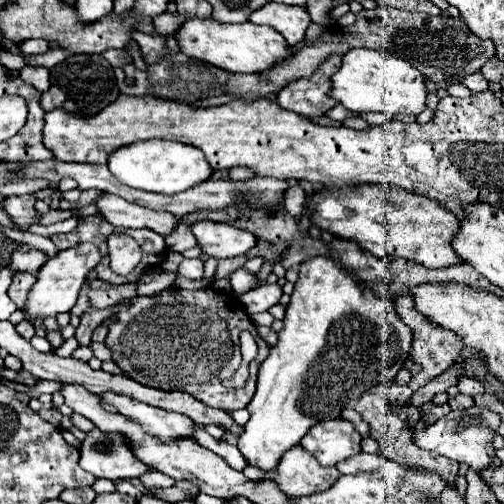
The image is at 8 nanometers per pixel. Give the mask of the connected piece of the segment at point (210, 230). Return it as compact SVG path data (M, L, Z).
M214 221L194 223L192 233L196 235L202 253L216 259L244 255L258 243L258 239L252 233L226 223L214 223Z

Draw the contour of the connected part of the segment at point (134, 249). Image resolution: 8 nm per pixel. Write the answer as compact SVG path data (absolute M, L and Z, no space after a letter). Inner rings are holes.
M112 233L108 237L108 247L110 247L110 267L116 274L129 274L141 260L141 246L128 235Z

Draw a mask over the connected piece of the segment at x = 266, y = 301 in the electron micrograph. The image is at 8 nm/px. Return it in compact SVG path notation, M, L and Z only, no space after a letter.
M272 283L272 285L260 285L248 293L244 293L240 297L240 303L244 305L246 313L248 315L254 315L254 313L262 313L262 311L268 311L272 305L276 305L282 297L282 287L278 283Z

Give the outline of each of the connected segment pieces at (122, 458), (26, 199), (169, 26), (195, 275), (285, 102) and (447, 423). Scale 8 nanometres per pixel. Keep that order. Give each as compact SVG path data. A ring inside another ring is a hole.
M98 427L86 433L80 447L80 467L102 479L132 479L152 471L142 463L120 433L104 433Z
M22 195L22 197L6 197L2 201L2 209L10 215L10 219L18 227L28 227L38 221L38 213L34 209L36 197L34 195Z
M162 13L154 17L154 31L156 35L170 35L180 23L184 23L184 17L180 17L178 13Z
M182 259L178 265L178 275L186 279L202 279L204 277L204 263L200 259Z
M332 55L310 77L298 79L286 85L284 89L280 89L276 95L276 103L282 109L294 111L308 119L324 117L332 107L338 105L338 101L332 99L328 93L332 89L330 77L340 69L340 65L342 65L342 57Z
M474 405L466 411L448 413L446 417L438 419L434 425L428 425L424 431L414 431L412 441L420 449L444 455L444 457L458 461L458 463L466 463L474 471L482 471L492 465L492 459L496 455L492 443L494 443L494 435L498 431L498 427L500 427L500 417L496 413Z

